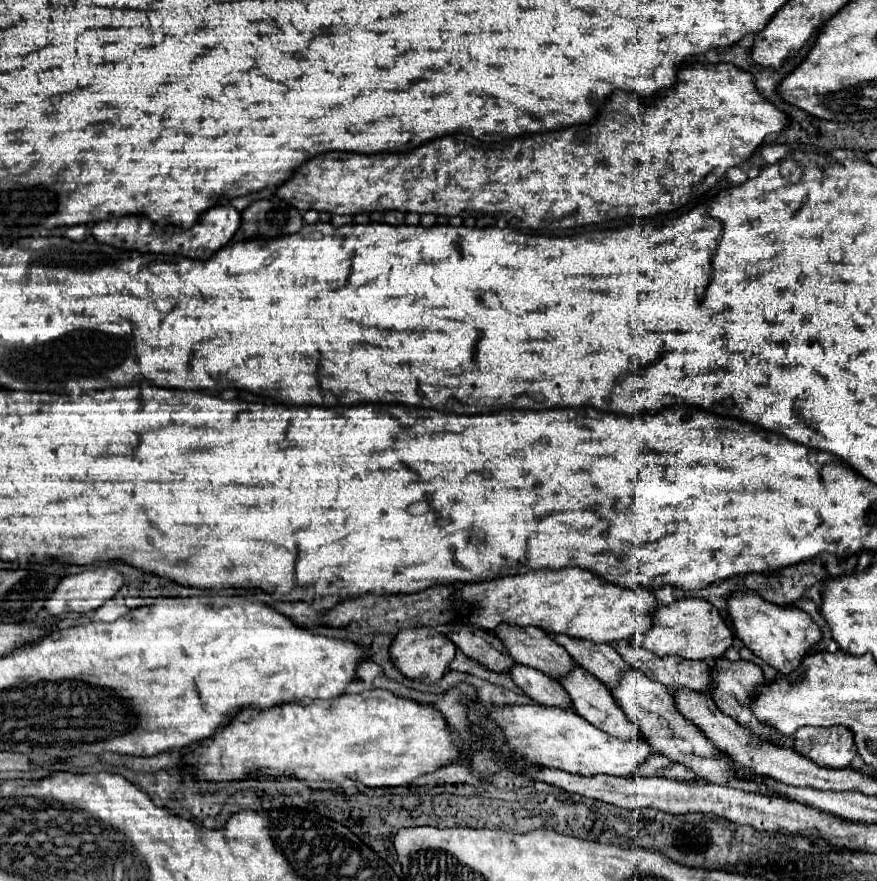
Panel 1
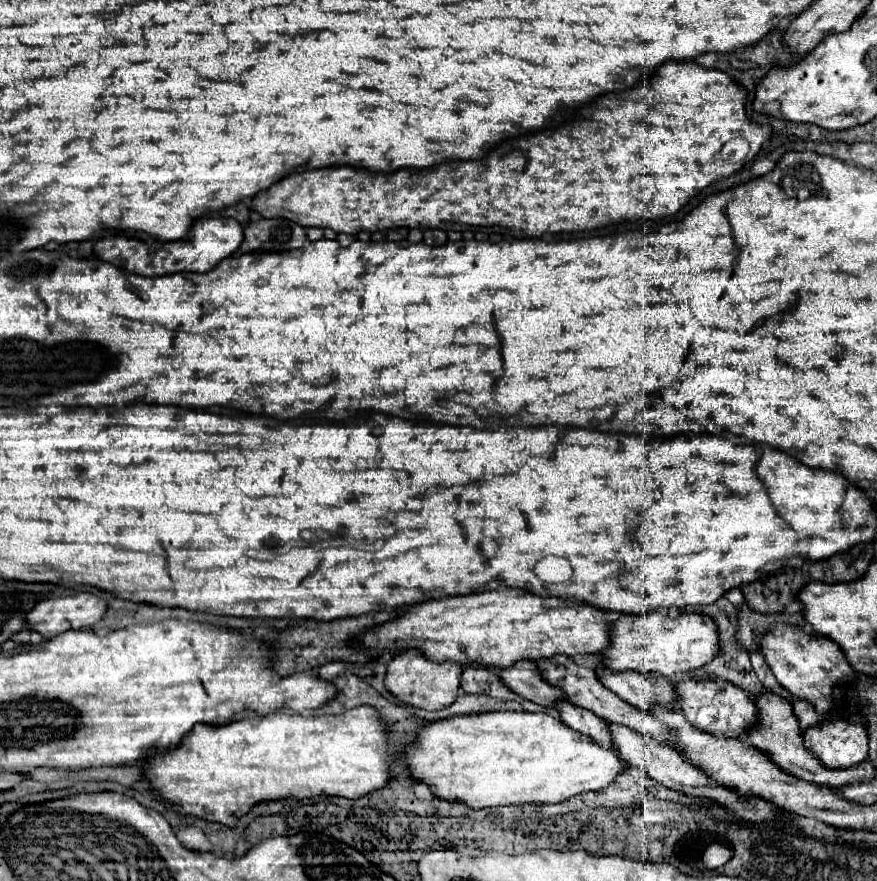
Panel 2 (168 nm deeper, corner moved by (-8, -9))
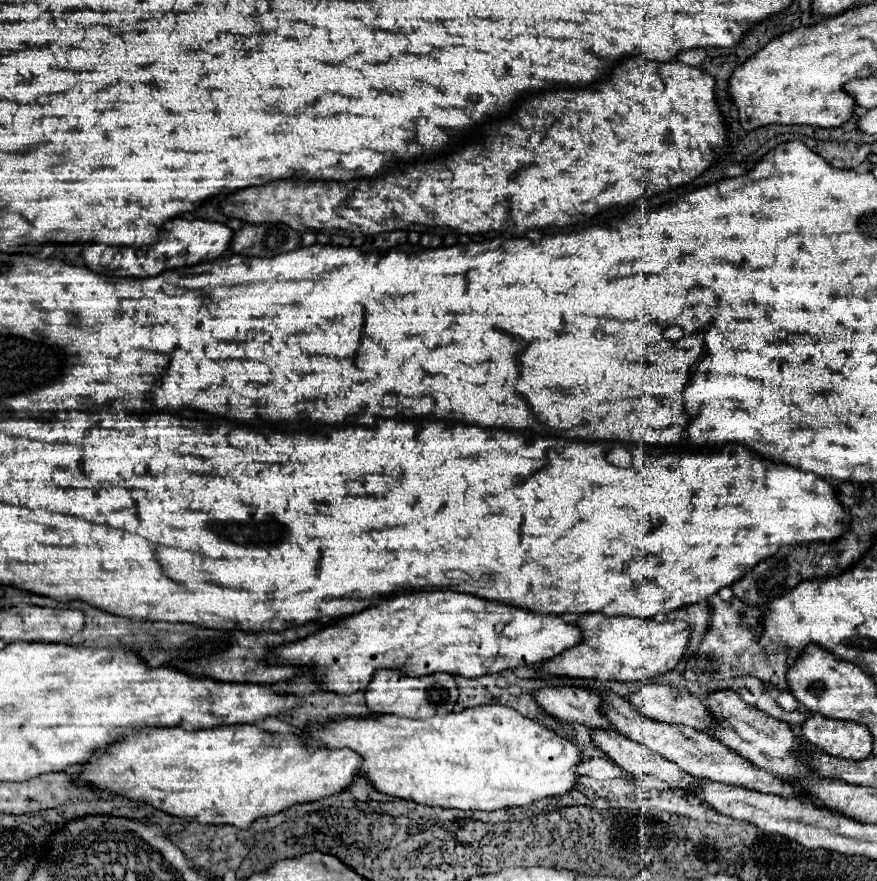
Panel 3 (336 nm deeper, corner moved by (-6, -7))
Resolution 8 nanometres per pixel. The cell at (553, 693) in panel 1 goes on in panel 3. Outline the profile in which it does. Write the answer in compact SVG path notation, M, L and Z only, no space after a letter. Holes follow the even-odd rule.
M591 730L591 742L601 748L613 762L617 762L625 772L633 776L653 774L667 782L671 788L687 790L697 784L697 780L683 772L677 764L665 760L663 756L647 750L643 744L615 732L615 730Z

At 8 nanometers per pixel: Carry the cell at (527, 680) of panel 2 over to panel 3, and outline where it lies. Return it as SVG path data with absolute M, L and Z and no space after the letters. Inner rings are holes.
M543 686L533 692L535 702L553 718L579 722L587 728L611 728L599 706L601 698L573 686Z

